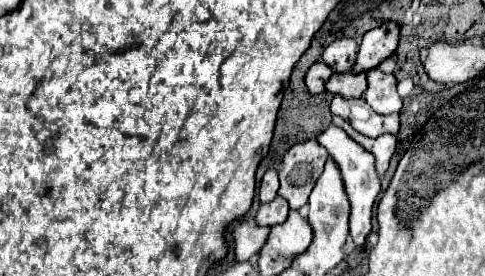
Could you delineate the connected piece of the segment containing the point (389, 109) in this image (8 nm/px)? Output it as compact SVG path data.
M381 69L367 71L367 91L363 99L379 113L399 113L401 111L401 97L397 95L397 79L393 75L383 73Z

